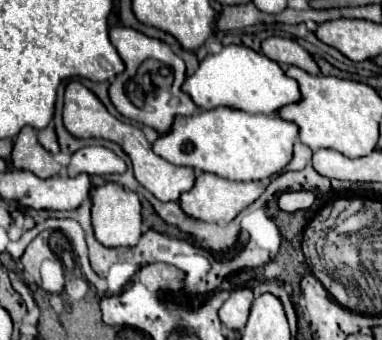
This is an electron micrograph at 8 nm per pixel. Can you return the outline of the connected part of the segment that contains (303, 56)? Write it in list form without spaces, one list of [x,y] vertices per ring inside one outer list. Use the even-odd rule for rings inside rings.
[[[268,37],[262,41],[262,53],[280,65],[294,65],[310,75],[320,75],[320,69],[310,57],[310,53],[306,53],[294,39]]]

